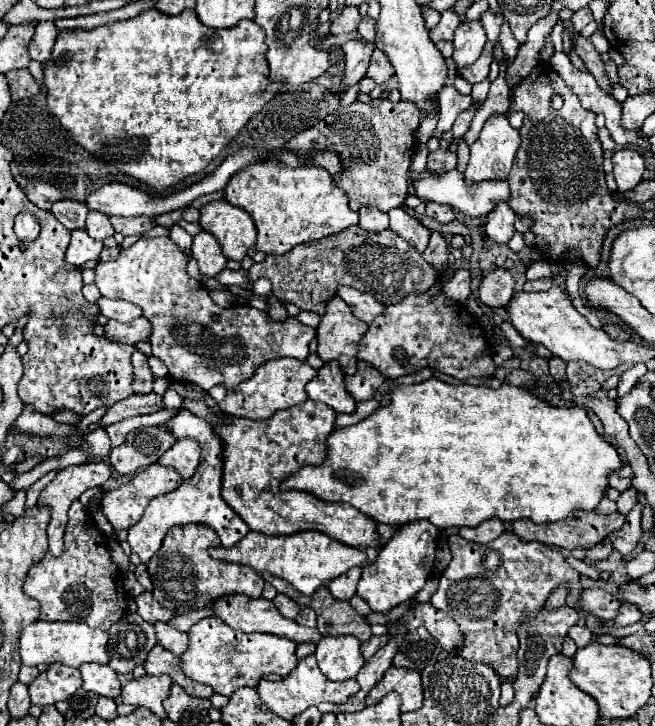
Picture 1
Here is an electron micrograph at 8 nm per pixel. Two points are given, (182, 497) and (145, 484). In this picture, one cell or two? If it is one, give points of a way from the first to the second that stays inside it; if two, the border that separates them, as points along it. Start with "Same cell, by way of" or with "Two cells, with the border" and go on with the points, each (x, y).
Two cells, with the border (128, 530), (142, 518), (148, 503), (154, 497), (174, 491), (183, 481)

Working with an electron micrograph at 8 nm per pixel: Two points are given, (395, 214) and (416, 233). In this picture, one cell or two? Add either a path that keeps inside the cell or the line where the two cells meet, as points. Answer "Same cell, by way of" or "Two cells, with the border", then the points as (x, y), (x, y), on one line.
Same cell, by way of (407, 226)

